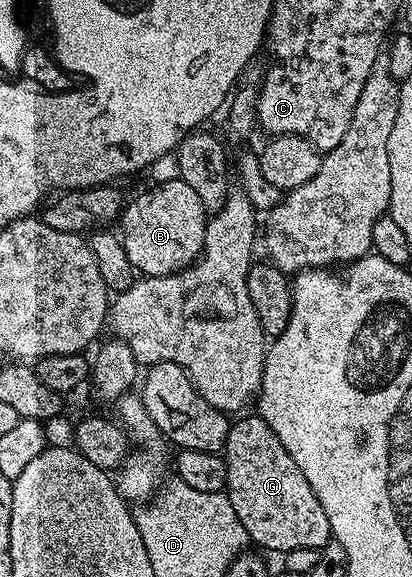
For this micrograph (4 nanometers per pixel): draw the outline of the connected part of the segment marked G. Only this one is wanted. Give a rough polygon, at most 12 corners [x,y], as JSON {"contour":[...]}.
{"contour":[[258,414],[231,422],[225,493],[251,544],[331,542],[328,513]]}

